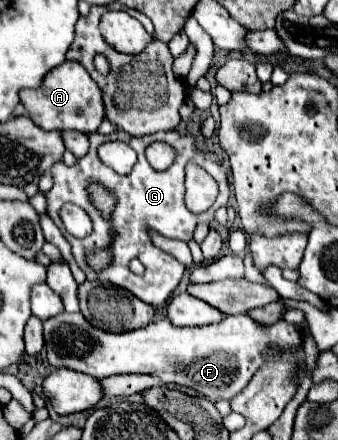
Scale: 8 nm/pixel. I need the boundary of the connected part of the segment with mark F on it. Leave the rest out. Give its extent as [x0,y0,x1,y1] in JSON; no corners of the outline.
[44,313,300,401]

